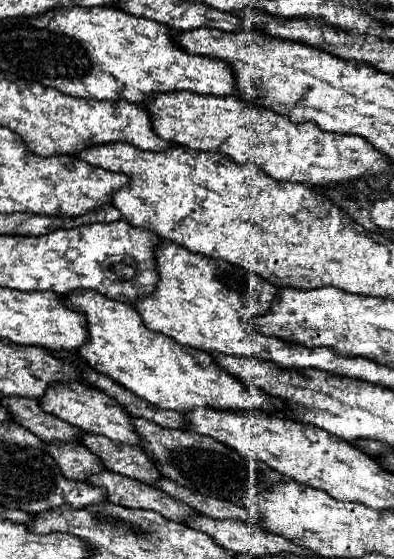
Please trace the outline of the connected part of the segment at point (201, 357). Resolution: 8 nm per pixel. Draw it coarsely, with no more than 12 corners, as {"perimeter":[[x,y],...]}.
{"perimeter":[[100,293],[88,317],[88,365],[180,413],[286,405],[210,353],[148,329]]}

